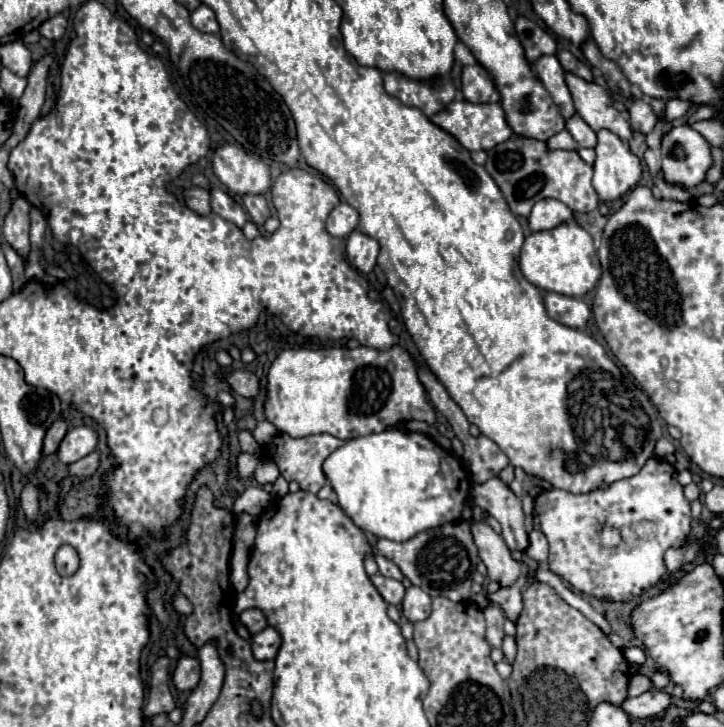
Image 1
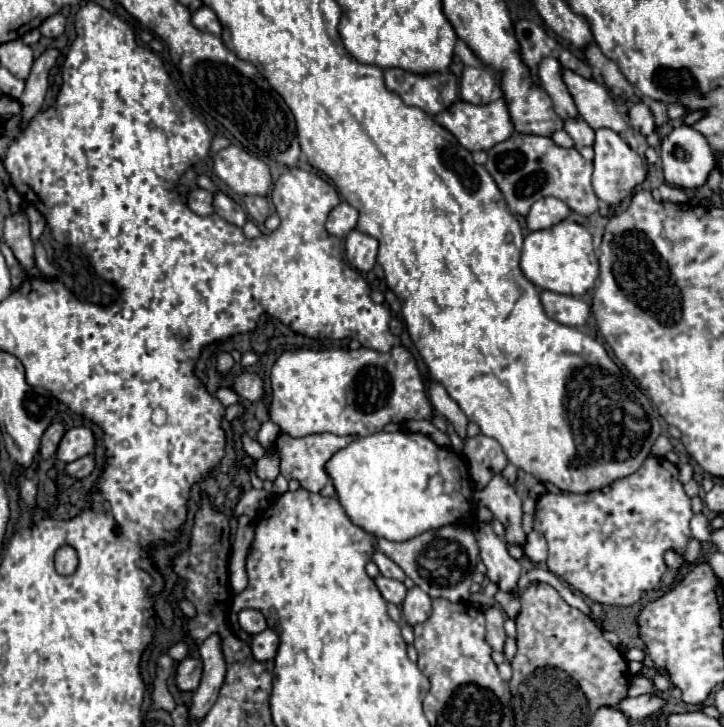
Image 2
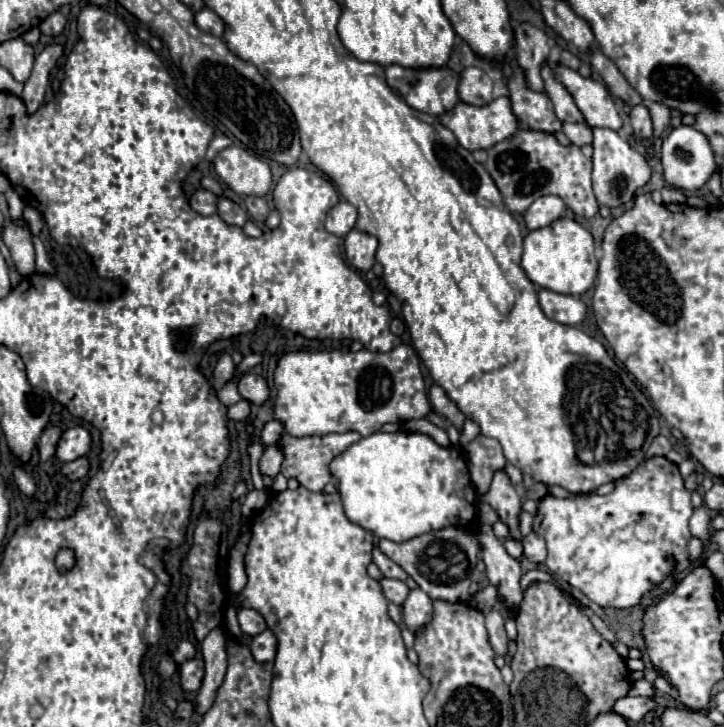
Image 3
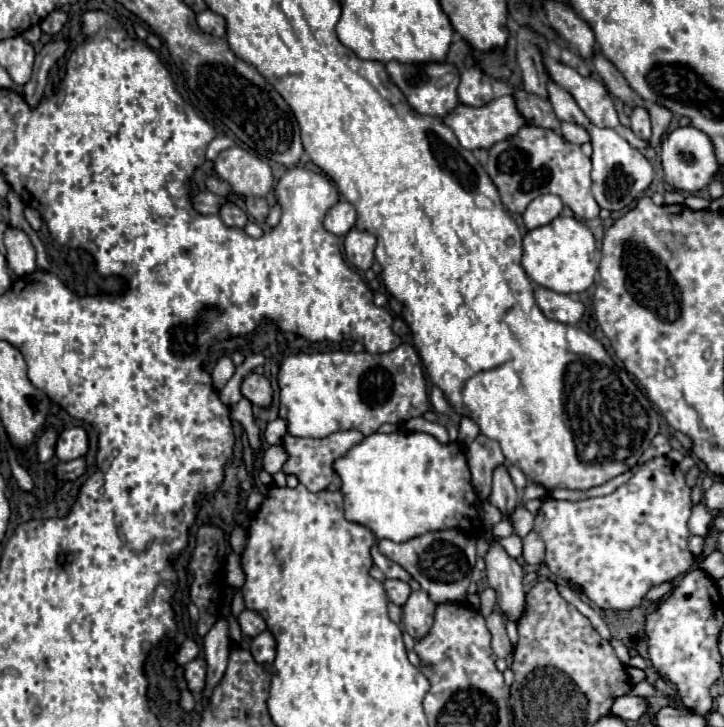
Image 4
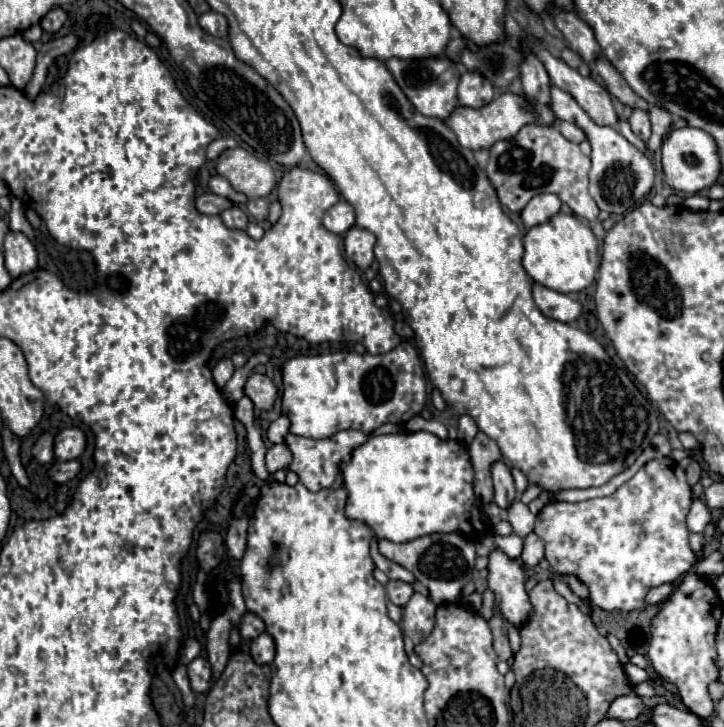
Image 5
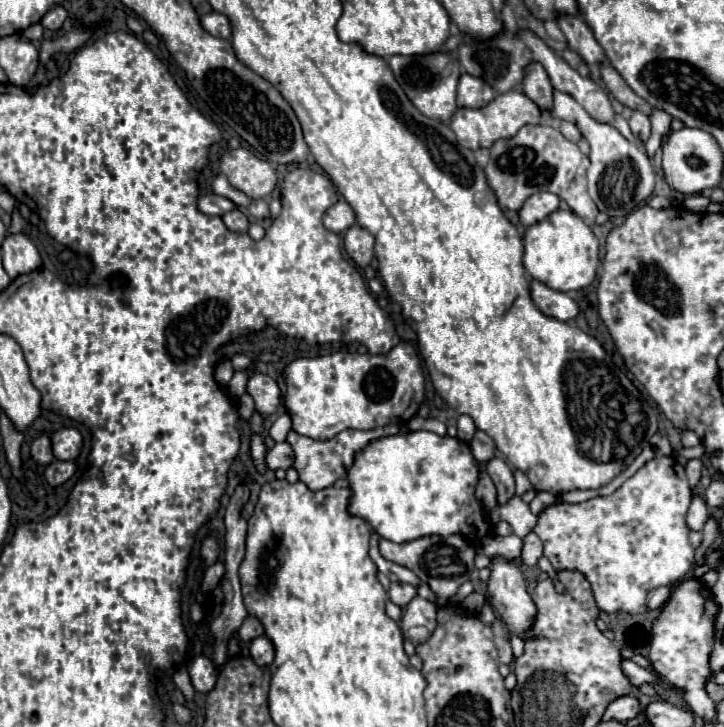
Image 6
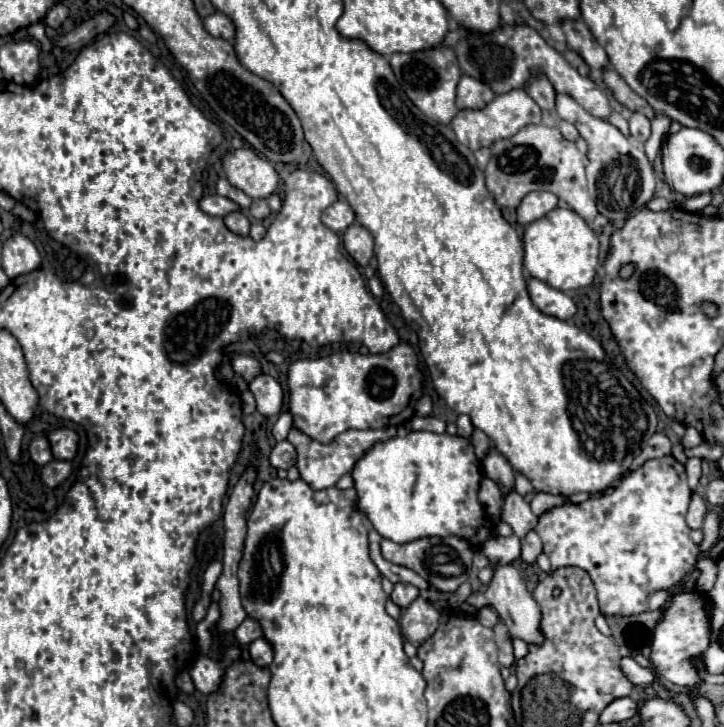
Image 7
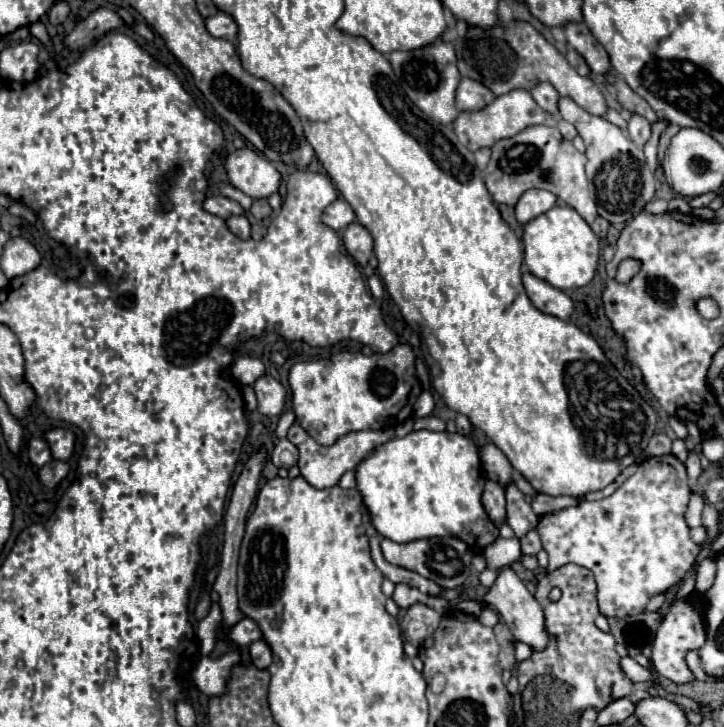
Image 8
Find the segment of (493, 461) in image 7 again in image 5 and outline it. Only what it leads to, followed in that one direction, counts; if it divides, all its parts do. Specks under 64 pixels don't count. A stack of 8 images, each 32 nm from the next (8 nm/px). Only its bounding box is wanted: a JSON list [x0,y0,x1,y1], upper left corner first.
[490,460,516,508]

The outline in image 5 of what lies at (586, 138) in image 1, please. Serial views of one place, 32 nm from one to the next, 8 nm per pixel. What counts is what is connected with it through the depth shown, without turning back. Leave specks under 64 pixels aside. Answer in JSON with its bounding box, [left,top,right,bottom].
[560,122,586,144]

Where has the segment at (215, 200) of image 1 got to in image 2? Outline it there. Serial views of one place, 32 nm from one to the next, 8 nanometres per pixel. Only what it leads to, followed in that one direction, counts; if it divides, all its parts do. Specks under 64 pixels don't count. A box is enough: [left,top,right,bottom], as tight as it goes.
[214,192,246,226]

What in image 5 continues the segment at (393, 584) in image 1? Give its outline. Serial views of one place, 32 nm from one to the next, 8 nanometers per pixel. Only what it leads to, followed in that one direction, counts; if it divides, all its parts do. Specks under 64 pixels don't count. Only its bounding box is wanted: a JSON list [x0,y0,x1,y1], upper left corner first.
[386,580,414,606]

